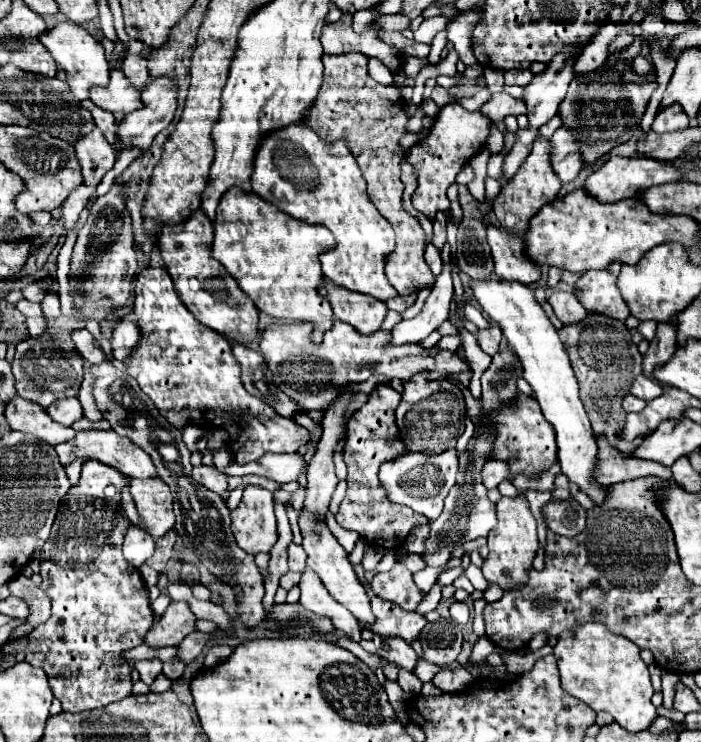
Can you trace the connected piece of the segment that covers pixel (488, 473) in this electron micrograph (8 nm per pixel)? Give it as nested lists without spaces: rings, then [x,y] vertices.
[[[489,460],[483,466],[481,476],[483,476],[485,488],[495,488],[501,480],[511,480],[511,472],[507,470],[507,464],[499,462],[499,460]]]

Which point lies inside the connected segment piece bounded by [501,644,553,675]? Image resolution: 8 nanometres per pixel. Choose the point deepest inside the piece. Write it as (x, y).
(516, 664)

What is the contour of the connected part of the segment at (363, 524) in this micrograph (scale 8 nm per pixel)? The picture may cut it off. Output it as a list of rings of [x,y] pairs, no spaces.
[[[379,384],[371,394],[369,400],[349,418],[347,422],[347,436],[343,446],[343,458],[347,464],[347,494],[335,514],[339,526],[347,530],[359,532],[369,544],[377,544],[383,548],[399,548],[407,534],[421,524],[429,524],[423,514],[413,512],[407,506],[387,502],[383,488],[379,486],[379,464],[391,458],[405,454],[405,446],[399,438],[399,430],[395,426],[395,408],[401,402],[401,394],[393,390],[389,384]]]

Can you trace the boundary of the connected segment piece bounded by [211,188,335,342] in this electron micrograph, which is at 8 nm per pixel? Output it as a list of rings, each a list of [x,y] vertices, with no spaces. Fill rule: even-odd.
[[[229,188],[221,196],[213,230],[215,230],[215,238],[211,246],[211,256],[217,262],[221,262],[233,278],[237,278],[241,290],[255,302],[255,306],[273,318],[311,322],[315,326],[313,342],[321,342],[325,330],[329,330],[333,324],[333,312],[327,298],[317,292],[317,286],[323,280],[323,272],[317,256],[319,250],[335,246],[333,234],[321,224],[307,224],[303,220],[295,220],[293,216],[277,210],[277,206],[271,204],[269,200],[263,200],[257,194],[245,192],[241,188]]]

